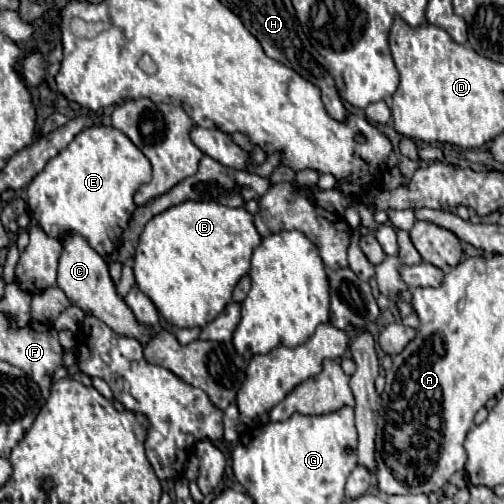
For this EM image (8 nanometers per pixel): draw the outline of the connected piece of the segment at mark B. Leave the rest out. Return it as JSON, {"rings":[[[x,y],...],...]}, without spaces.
{"rings":[[[184,201],[152,217],[134,253],[134,275],[160,315],[174,327],[204,327],[232,299],[236,283],[248,275],[250,257],[260,245],[252,215],[216,201]]]}

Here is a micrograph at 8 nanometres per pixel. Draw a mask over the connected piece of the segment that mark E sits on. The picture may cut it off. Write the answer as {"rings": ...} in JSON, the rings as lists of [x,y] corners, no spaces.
{"rings":[[[94,125],[78,133],[72,139],[72,143],[66,149],[62,149],[52,161],[48,161],[48,165],[30,181],[30,185],[26,187],[28,207],[38,225],[50,237],[62,239],[68,233],[78,233],[88,241],[88,245],[98,255],[108,259],[116,251],[116,243],[122,237],[124,229],[128,227],[128,221],[136,209],[134,193],[138,185],[148,183],[150,177],[152,177],[150,161],[122,131],[106,125]]]}

